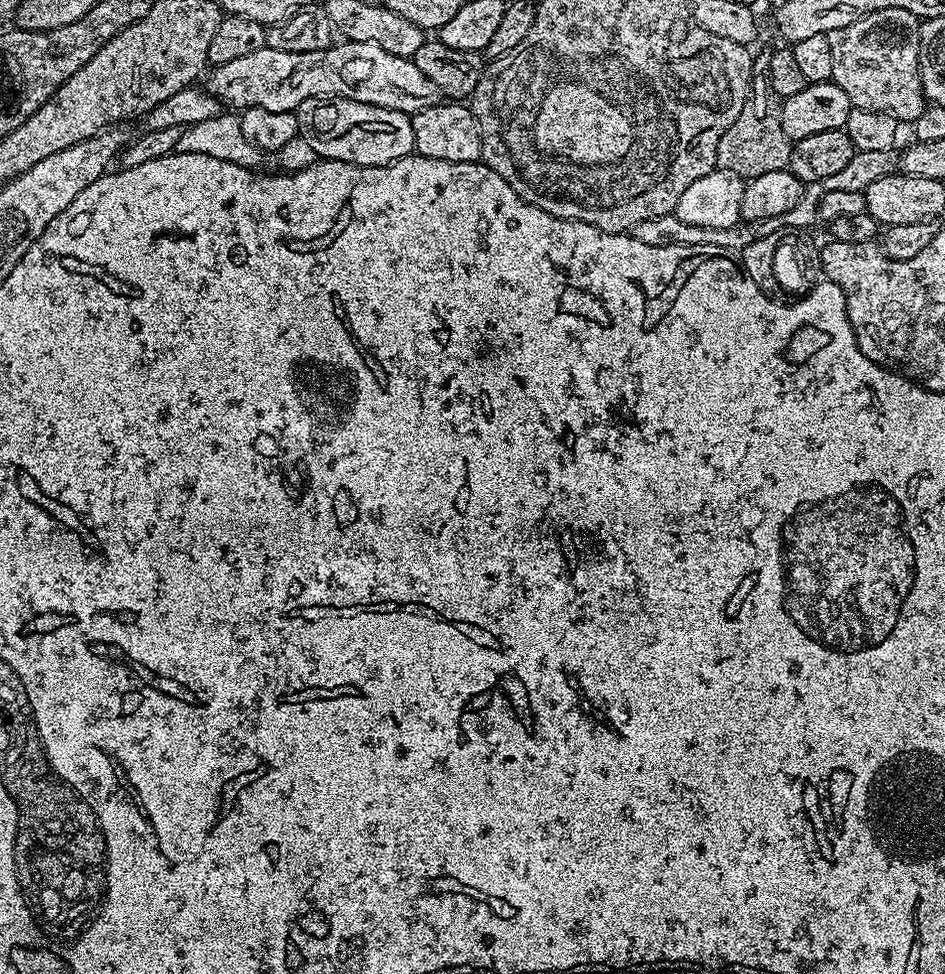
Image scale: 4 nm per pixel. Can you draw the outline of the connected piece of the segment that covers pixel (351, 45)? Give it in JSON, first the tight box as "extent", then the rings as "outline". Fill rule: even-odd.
{"extent":[206,40,441,113],"outline":[[[344,40],[333,43],[326,50],[306,50],[291,52],[290,50],[274,50],[270,47],[254,50],[254,54],[246,54],[243,58],[234,58],[234,62],[215,65],[211,69],[212,77],[206,83],[207,91],[211,92],[221,105],[232,110],[261,108],[271,112],[295,112],[302,102],[307,100],[327,100],[333,96],[346,98],[354,102],[362,102],[370,106],[378,106],[395,112],[413,113],[426,110],[430,106],[441,103],[440,91],[434,86],[422,70],[407,56],[390,54],[370,42],[354,42]]]}

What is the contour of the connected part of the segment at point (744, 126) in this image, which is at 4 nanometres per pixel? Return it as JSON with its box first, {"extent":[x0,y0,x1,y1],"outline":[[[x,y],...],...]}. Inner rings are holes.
{"extent":[716,75,793,182],"outline":[[[753,75],[748,101],[718,142],[716,167],[738,174],[745,182],[758,178],[758,174],[787,168],[793,141],[789,140],[786,130],[782,130],[781,103],[781,97],[774,94],[767,75]]]}

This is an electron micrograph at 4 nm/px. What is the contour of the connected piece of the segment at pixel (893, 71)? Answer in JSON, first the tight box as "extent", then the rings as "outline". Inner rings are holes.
{"extent":[828,8,926,122],"outline":[[[893,8],[890,10],[878,10],[874,14],[854,22],[842,30],[831,33],[828,36],[828,41],[830,42],[831,60],[834,62],[831,83],[837,84],[846,93],[846,98],[850,98],[853,108],[878,110],[882,114],[890,114],[898,122],[904,122],[904,120],[905,122],[911,122],[918,118],[918,114],[922,114],[926,101],[924,99],[924,92],[920,89],[920,29],[918,27],[917,16],[910,14],[910,10],[894,10]]]}

